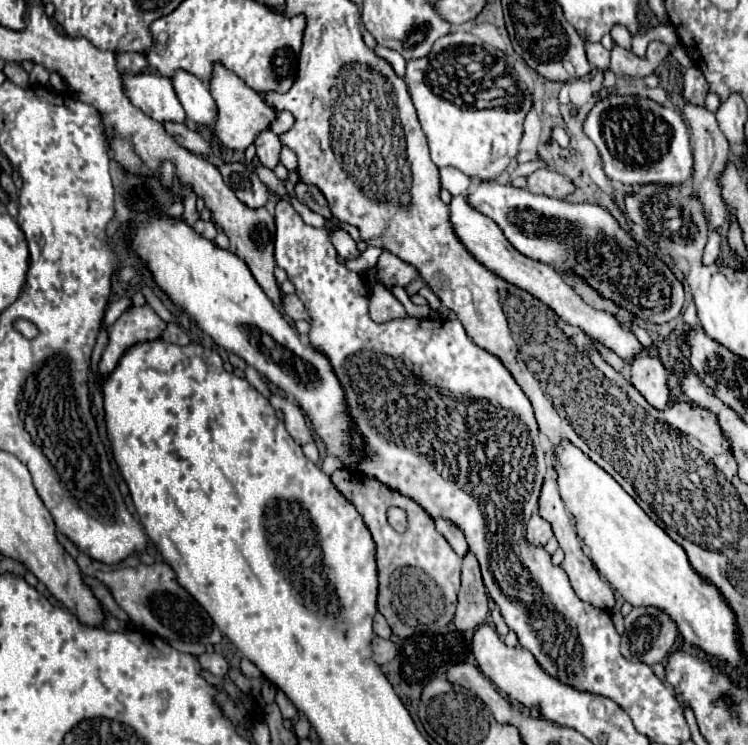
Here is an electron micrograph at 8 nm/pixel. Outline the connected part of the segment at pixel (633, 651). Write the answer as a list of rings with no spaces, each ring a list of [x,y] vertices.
[[[652,607],[632,609],[624,617],[624,627],[626,627],[626,631],[622,635],[622,645],[620,645],[622,655],[628,657],[628,661],[642,661],[650,667],[656,663],[662,663],[676,641],[676,625],[668,619],[666,613],[652,609]]]

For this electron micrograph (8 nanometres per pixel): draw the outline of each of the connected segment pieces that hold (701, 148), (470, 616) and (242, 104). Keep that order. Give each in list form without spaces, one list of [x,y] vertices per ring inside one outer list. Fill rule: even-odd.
[[[686,103],[682,113],[684,113],[684,117],[686,117],[686,121],[688,121],[690,129],[692,129],[692,147],[694,147],[694,175],[692,175],[692,181],[694,181],[694,195],[704,203],[710,227],[718,229],[728,217],[728,209],[726,209],[726,205],[722,203],[722,197],[720,197],[718,177],[722,173],[724,159],[728,157],[730,145],[728,145],[728,139],[724,137],[722,129],[718,127],[714,113],[708,111],[706,105]]]
[[[472,553],[464,557],[462,563],[462,589],[458,593],[458,609],[454,615],[454,625],[458,631],[476,629],[486,621],[488,615],[488,593],[482,583],[478,561]]]
[[[214,63],[214,71],[210,77],[210,93],[218,105],[218,117],[212,125],[212,131],[230,149],[244,151],[250,143],[254,143],[256,135],[266,129],[276,117],[274,109],[266,101],[262,101],[256,91],[252,91],[242,79],[238,79],[230,69],[220,63]]]

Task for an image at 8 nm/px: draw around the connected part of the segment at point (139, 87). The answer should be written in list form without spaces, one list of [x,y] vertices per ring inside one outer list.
[[[120,71],[126,97],[156,121],[184,121],[186,113],[174,93],[172,81],[156,71]]]

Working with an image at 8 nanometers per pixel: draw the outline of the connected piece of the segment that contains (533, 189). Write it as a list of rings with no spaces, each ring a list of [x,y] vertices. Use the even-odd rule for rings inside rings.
[[[538,169],[538,171],[534,171],[532,175],[526,177],[526,189],[530,193],[560,199],[560,197],[566,197],[568,193],[572,193],[574,185],[566,177],[562,177],[562,175],[554,173],[554,171]]]

